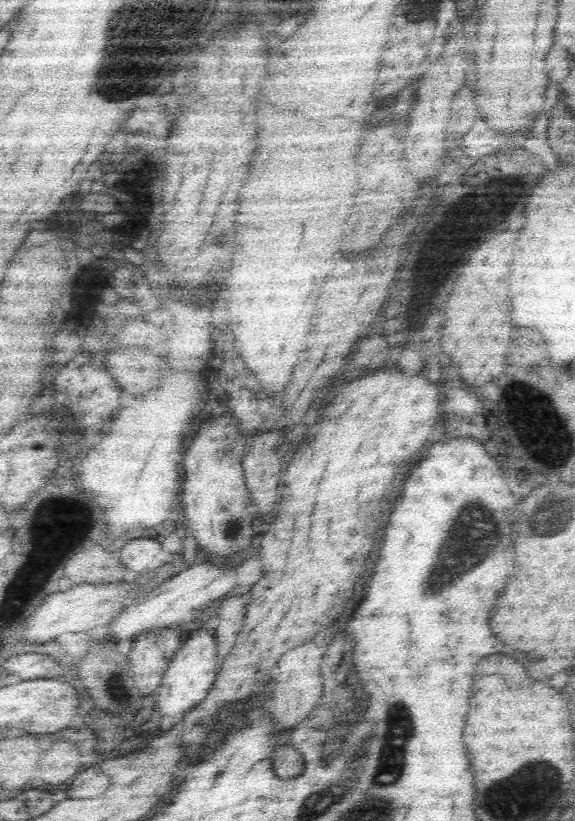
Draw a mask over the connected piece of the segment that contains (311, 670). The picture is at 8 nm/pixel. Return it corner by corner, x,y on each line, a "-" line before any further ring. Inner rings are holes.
318,634
316,638
308,640
306,644
288,650
286,654
282,654
282,658
278,660
278,666
274,666
272,670
272,680
274,680
274,690
272,690
272,698
268,702
268,708
272,712
274,724
284,728
284,732
292,726
296,726
298,722
302,722
304,718
308,718
308,714
312,712
312,708
316,708
318,704
318,696
322,694
322,678
320,678
320,660
326,652
326,634

